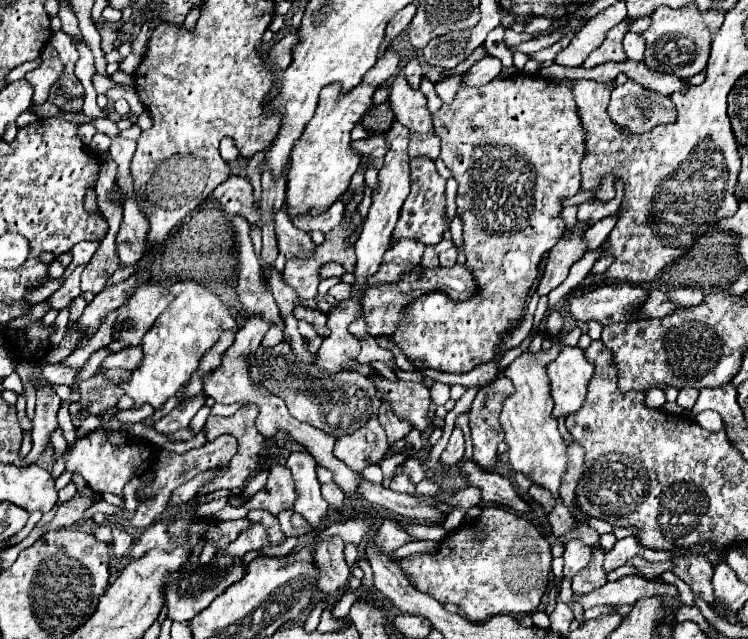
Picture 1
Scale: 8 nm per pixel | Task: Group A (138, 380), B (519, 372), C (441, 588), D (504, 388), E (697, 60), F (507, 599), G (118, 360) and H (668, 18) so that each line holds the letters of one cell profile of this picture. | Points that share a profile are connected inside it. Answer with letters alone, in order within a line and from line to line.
A
B
C F
D
E H
G

